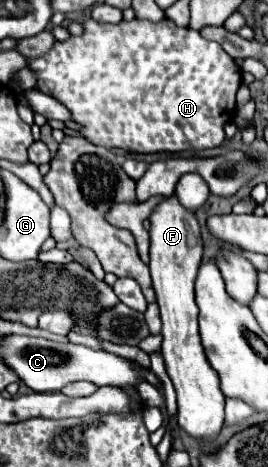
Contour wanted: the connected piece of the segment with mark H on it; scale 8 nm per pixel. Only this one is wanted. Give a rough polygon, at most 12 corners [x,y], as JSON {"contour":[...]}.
{"contour":[[170,19],[28,59],[106,149],[224,141],[240,69]]}

